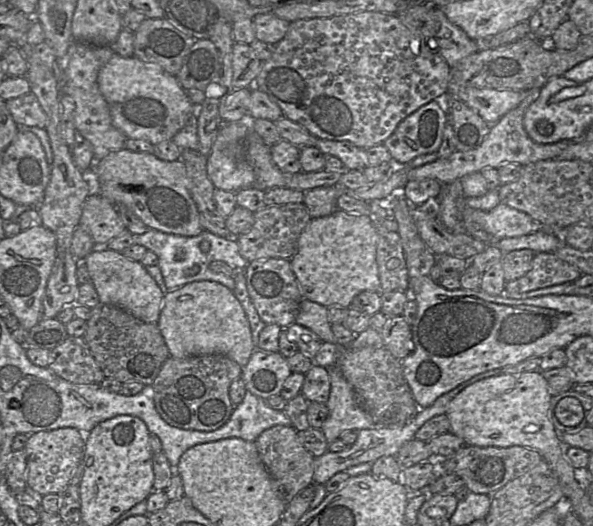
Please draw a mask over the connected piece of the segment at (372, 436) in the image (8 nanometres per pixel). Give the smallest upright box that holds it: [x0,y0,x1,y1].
[310,370,504,510]

